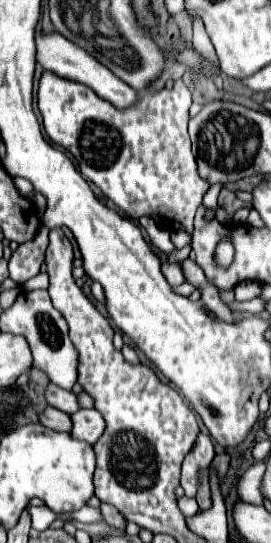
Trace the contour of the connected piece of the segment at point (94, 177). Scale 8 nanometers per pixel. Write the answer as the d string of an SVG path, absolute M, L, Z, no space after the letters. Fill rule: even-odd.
M43 72L37 98L47 136L73 154L83 178L97 184L117 208L135 220L151 216L171 232L193 232L195 212L211 184L199 176L191 152L187 124L193 98L183 80L177 80L171 90L141 94L135 106L117 110L89 86Z

